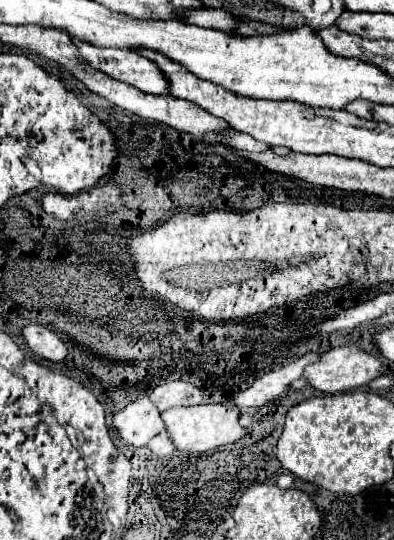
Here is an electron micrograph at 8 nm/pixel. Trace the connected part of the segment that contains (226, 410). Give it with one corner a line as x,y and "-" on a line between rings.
200,404
190,408
174,408
162,412
166,430
178,450
208,452
226,444
234,444
246,436
246,428
240,424
240,410
228,404

